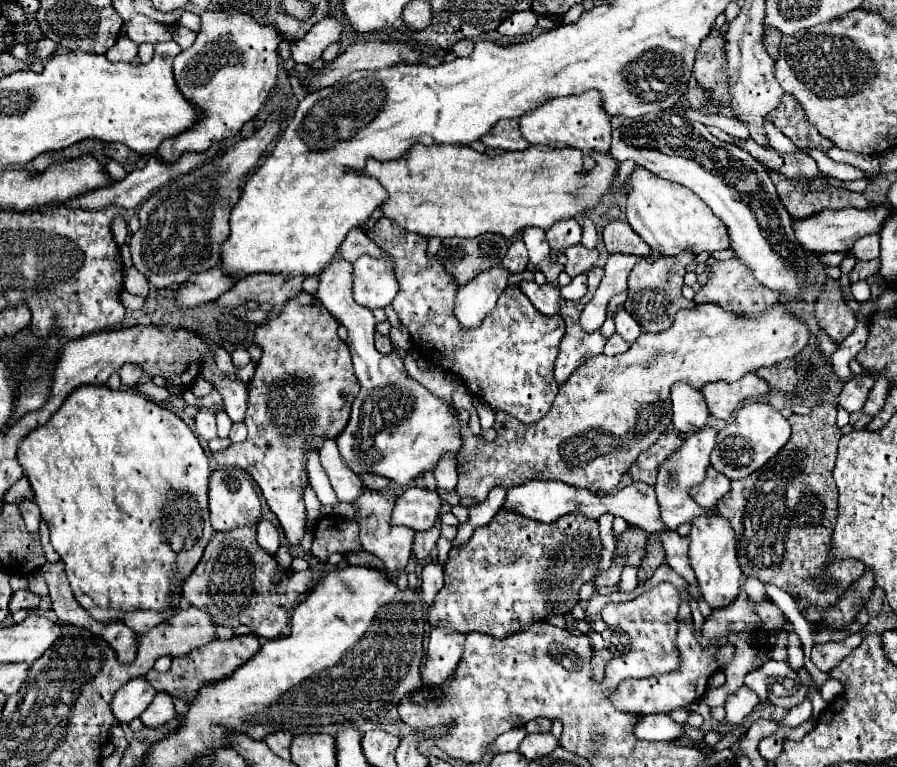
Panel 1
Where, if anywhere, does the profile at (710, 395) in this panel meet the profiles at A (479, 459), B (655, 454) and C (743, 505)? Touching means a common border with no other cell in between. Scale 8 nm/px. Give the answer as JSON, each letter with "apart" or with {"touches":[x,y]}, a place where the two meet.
{"A":{"touches":[728,381]},"B":"apart","C":"apart"}

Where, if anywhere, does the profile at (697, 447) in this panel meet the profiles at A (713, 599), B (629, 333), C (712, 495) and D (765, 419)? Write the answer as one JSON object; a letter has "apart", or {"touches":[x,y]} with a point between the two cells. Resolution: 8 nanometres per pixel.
{"A":{"touches":[701,515]},"B":"apart","C":{"touches":[697,485]},"D":{"touches":[713,447]}}

